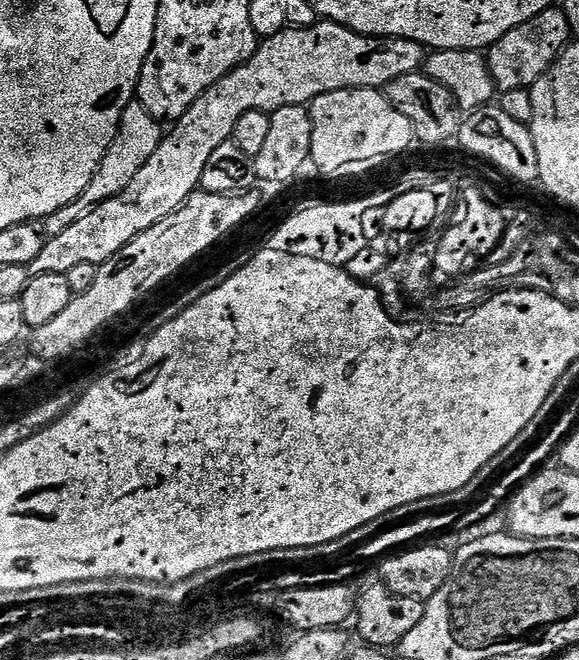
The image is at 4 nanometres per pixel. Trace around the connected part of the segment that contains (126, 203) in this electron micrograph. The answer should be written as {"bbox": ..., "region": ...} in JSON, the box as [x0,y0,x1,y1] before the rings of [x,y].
{"bbox":[28,22,426,277],"region":[[[317,22],[309,28],[289,26],[284,31],[259,41],[256,53],[245,64],[240,64],[230,74],[226,74],[210,90],[202,93],[192,103],[190,110],[182,114],[175,121],[173,132],[169,131],[164,141],[154,150],[154,158],[134,174],[134,182],[126,186],[122,194],[110,198],[99,204],[86,218],[78,218],[74,226],[62,230],[62,234],[48,236],[38,258],[28,265],[29,277],[38,274],[62,274],[67,276],[74,266],[90,262],[94,265],[102,265],[110,258],[114,258],[127,244],[134,242],[138,234],[150,230],[150,226],[158,226],[162,218],[170,218],[186,201],[192,193],[200,188],[202,170],[206,170],[206,162],[210,154],[222,146],[222,142],[232,139],[234,126],[238,126],[238,118],[242,114],[251,112],[267,112],[282,110],[282,106],[308,106],[314,98],[322,94],[330,94],[334,90],[346,90],[347,88],[375,88],[387,89],[394,78],[402,78],[402,74],[414,74],[421,71],[426,64],[426,49],[423,44],[414,42],[410,38],[398,38],[397,36],[363,36],[354,30],[350,30],[341,24],[331,22]]]}

